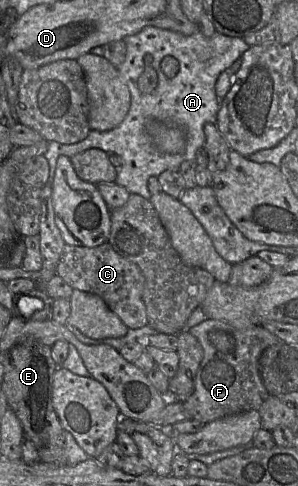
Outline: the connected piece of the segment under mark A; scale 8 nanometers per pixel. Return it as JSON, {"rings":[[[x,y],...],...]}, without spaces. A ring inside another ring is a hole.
{"rings":[[[147,26],[139,33],[126,36],[122,40],[126,43],[127,53],[124,62],[117,68],[130,92],[130,108],[126,117],[111,130],[91,130],[84,140],[77,143],[61,144],[49,141],[48,149],[43,156],[48,160],[49,177],[53,185],[57,159],[61,155],[71,158],[90,148],[117,154],[122,158],[123,163],[115,182],[125,187],[130,193],[149,200],[151,197],[147,183],[149,177],[158,177],[165,170],[179,171],[182,162],[196,161],[197,150],[203,148],[205,144],[204,125],[217,122],[221,101],[216,95],[215,88],[218,76],[230,68],[250,47],[242,38],[225,36],[217,31],[211,37],[205,37],[200,32],[186,36],[155,26]],[[146,54],[152,56],[151,66],[158,76],[158,85],[149,94],[143,94],[137,85],[138,78],[145,69],[144,56]],[[166,56],[174,57],[179,63],[178,73],[173,78],[168,78],[160,67],[161,61]],[[152,120],[179,127],[185,132],[186,146],[183,153],[162,153],[155,147],[147,132],[147,125]]]}

